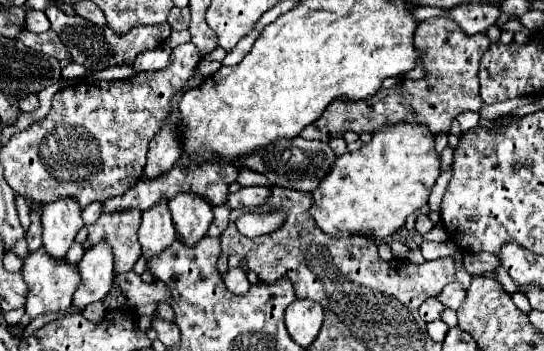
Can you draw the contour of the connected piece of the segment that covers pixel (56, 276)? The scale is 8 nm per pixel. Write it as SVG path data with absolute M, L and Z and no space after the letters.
M43 246L35 252L29 252L27 258L23 260L23 268L21 268L21 274L23 274L23 280L27 282L29 286L29 296L27 296L27 304L25 304L25 310L31 318L35 316L41 316L41 314L55 314L59 310L67 310L71 306L71 298L73 298L73 292L77 290L79 282L81 282L81 276L79 276L79 268L75 264L69 264L65 258L57 260L57 258L51 258Z

